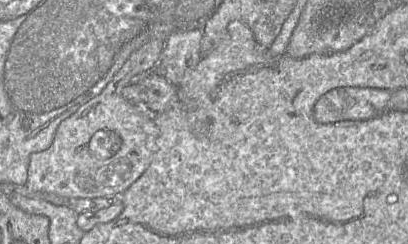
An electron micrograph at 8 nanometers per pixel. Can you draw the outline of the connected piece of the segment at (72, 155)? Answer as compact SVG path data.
M151 38L136 51L132 52L132 54L128 57L119 71L117 71L117 73L114 75L113 79L106 85L106 87L99 95L83 104L74 114L64 119L59 124L51 146L45 151L36 152L31 154L30 156L28 179L27 183L25 184L28 189L36 192L53 193L65 198L97 198L110 195L122 195L122 193L127 190L132 185L132 183L142 175L142 173L150 164L157 150L157 138L159 131L155 124L153 115L148 112L148 110L143 105L136 105L125 100L122 96L122 90L128 85L137 84L137 78L141 74L146 73L147 71L152 71L157 67L163 46L163 40L160 40L158 38Z

